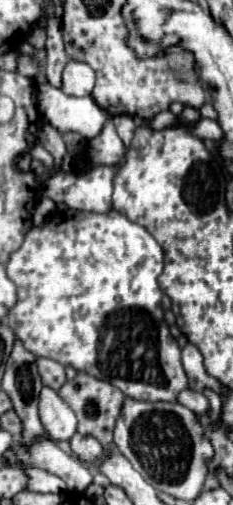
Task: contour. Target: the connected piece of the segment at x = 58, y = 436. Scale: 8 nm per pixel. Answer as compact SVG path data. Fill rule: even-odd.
M43 387L39 397L39 419L51 441L69 441L77 431L75 413L49 387Z

